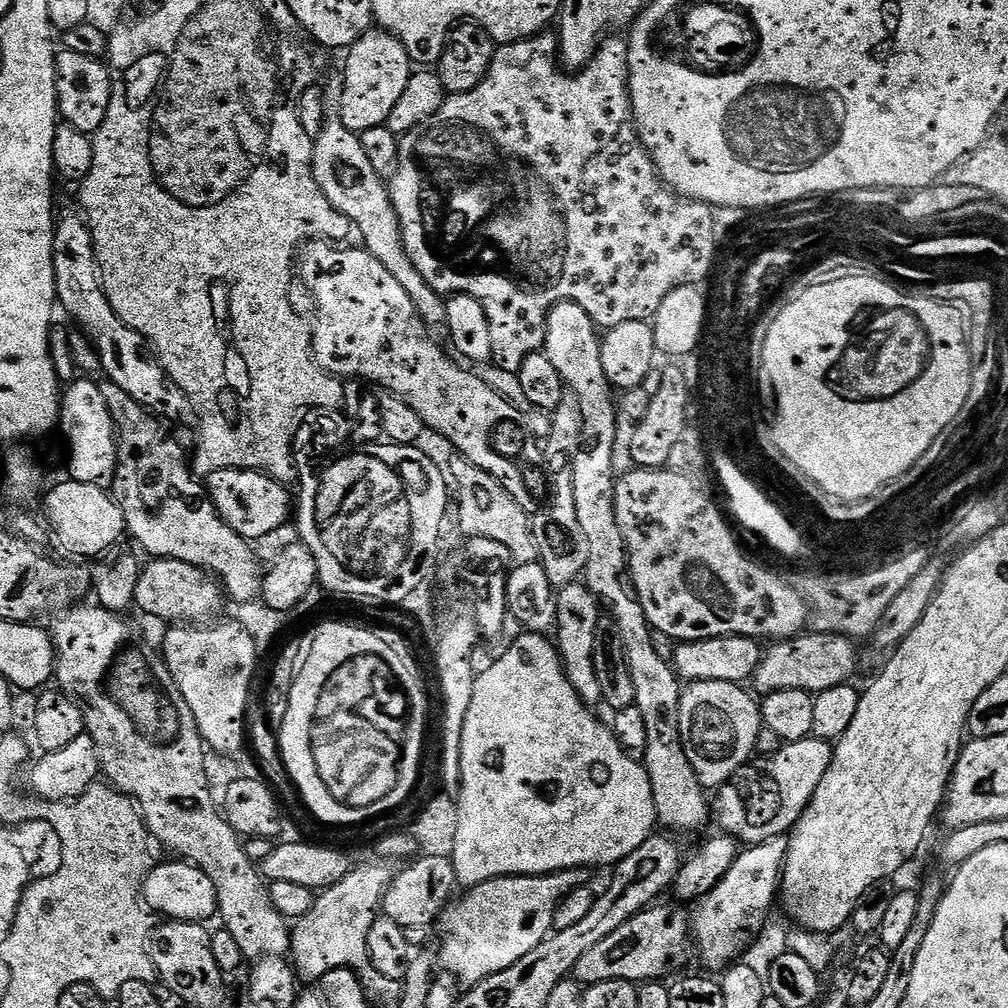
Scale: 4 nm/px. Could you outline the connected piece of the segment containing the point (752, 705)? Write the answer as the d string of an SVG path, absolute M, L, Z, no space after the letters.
M698 680L689 683L681 691L680 733L686 758L690 758L690 766L694 766L694 774L698 774L698 782L706 790L719 790L743 764L753 759L756 752L756 739L762 727L760 704L752 701L751 691L743 692L742 689L744 688L739 683L730 681Z

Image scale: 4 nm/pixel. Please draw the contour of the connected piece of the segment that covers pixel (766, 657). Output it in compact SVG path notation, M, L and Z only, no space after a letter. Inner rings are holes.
M809 631L807 634L793 636L790 640L777 640L771 645L772 648L763 653L760 657L760 665L754 675L756 682L755 691L761 697L766 697L778 690L802 690L809 694L825 692L839 684L847 684L856 672L856 648L853 637L839 636L836 632Z

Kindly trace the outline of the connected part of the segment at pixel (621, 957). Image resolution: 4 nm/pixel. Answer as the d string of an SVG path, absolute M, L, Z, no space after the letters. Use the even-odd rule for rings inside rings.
M671 903L645 908L630 918L630 922L618 926L614 934L602 938L598 946L590 946L590 950L578 958L574 969L575 979L584 986L607 980L652 982L664 978L671 968L682 967L688 956L688 944L690 948L690 916L680 909L683 907L679 903Z

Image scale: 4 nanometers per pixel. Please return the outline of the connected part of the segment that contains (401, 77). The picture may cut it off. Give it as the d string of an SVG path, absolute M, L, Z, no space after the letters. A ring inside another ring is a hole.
M373 30L364 33L362 39L357 40L351 48L347 49L348 61L344 64L344 76L342 75L342 98L340 99L339 119L352 132L357 134L370 130L371 128L383 128L390 118L390 110L402 98L402 90L406 90L406 82L410 82L414 65L406 54L404 43L397 40L391 32Z

